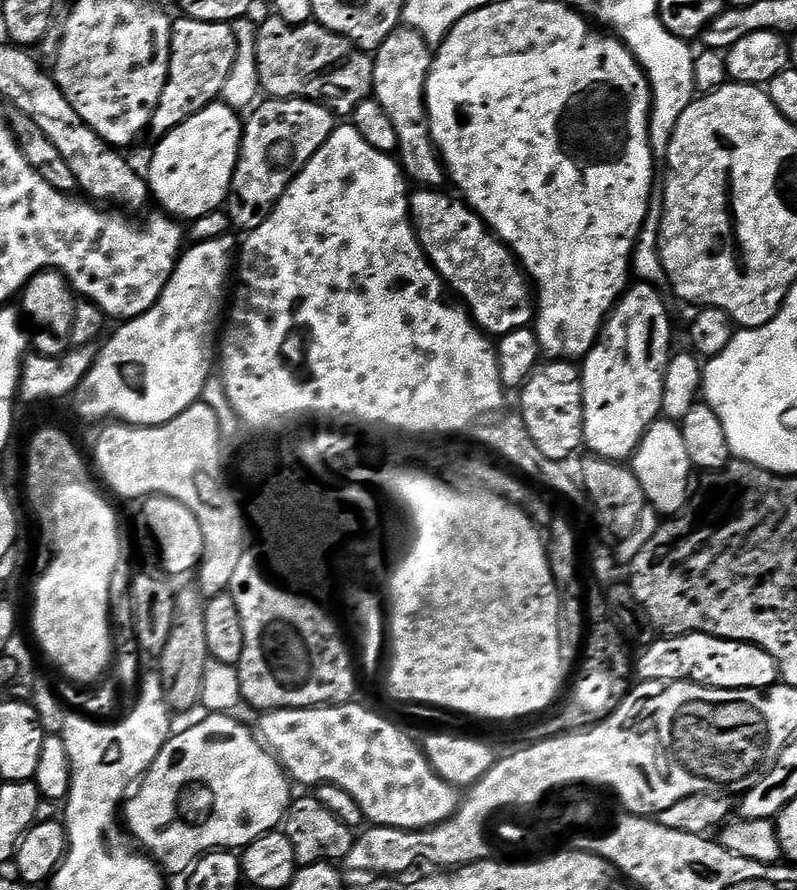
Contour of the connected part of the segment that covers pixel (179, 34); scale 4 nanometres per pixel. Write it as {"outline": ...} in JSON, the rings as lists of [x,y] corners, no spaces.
{"outline":[[[187,18],[172,20],[172,45],[170,46],[170,66],[166,86],[162,90],[160,105],[152,115],[150,132],[159,138],[174,130],[186,118],[198,114],[206,106],[221,99],[226,78],[236,57],[236,39],[231,24],[222,22],[198,22]]]}

